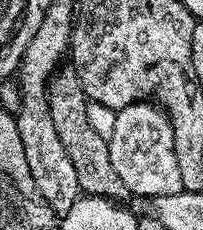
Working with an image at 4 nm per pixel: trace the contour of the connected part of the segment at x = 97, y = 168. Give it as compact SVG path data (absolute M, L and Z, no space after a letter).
M70 64L61 65L48 81L48 109L58 140L62 142L74 170L77 171L81 193L94 197L106 197L116 203L126 202L131 199L131 192L123 185L122 178L116 173L111 163L108 140L99 137L94 126L90 125L86 113L88 102L89 99L82 90L82 84L78 81L77 72Z

